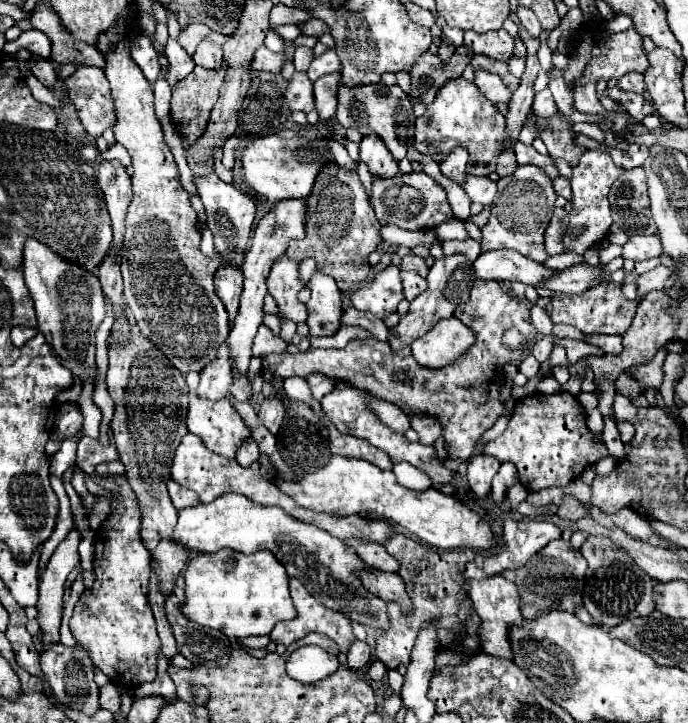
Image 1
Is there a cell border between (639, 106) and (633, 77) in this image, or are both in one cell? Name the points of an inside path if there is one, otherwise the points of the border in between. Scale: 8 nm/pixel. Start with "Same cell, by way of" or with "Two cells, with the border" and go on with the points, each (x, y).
Two cells, with the border (617, 85), (623, 91), (626, 92), (635, 92), (636, 94), (641, 95), (645, 94)

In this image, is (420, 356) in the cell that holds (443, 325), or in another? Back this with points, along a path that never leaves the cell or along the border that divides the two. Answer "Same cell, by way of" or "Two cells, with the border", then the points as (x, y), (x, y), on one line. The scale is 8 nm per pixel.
Same cell, by way of (426, 347), (420, 354)

